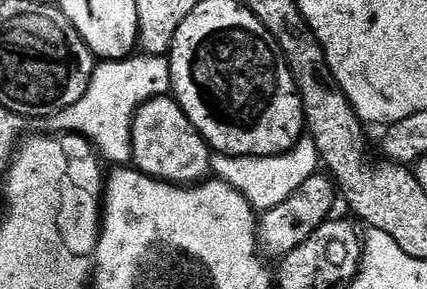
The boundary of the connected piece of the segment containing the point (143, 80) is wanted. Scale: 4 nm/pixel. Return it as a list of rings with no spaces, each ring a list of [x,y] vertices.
[[[142,53],[129,58],[102,61],[95,67],[85,96],[81,96],[77,104],[54,115],[49,122],[50,129],[82,134],[111,158],[130,155],[132,120],[136,111],[151,98],[166,95],[170,88],[171,64],[164,55]]]

